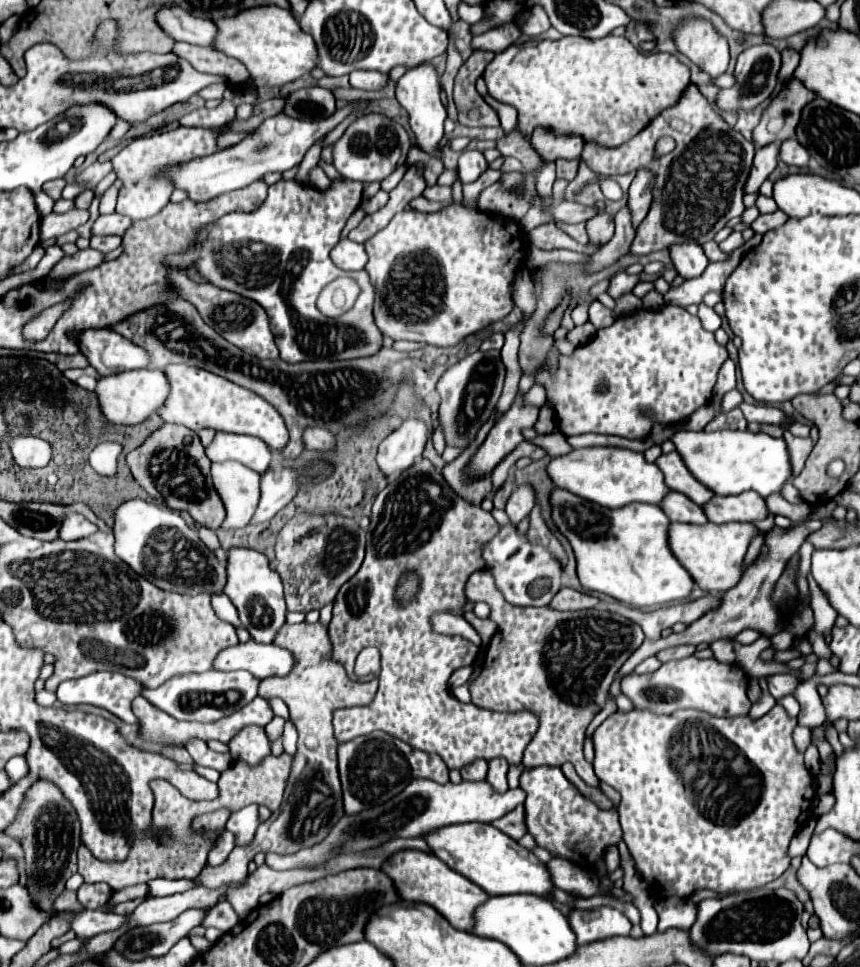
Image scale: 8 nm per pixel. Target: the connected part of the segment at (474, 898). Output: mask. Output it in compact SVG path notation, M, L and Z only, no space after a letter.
M402 850L402 852L396 852L394 856L390 856L384 862L382 870L386 874L390 874L390 878L394 878L394 884L398 886L400 898L410 900L410 902L430 904L456 930L472 932L474 924L476 924L476 920L474 920L476 908L482 906L486 902L486 898L490 898L480 886L476 886L474 882L470 882L462 874L454 872L452 868L448 868L438 856L426 854L426 852L420 852L420 850Z

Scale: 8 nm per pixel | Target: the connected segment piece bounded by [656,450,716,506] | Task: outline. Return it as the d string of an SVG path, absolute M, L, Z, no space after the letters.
M676 450L670 452L670 454L662 454L656 460L656 464L666 476L666 486L670 486L670 490L686 494L698 506L708 504L716 496L710 488L706 488L702 482L698 482L694 478L694 474L686 468L682 456Z

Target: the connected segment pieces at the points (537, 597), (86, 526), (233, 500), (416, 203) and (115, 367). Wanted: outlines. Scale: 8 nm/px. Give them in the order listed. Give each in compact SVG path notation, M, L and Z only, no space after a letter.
M514 522L500 526L498 534L482 546L482 558L486 564L484 568L496 582L496 588L514 606L546 606L562 586L564 568L558 558L546 546L530 544L526 534L518 534L518 526Z
M70 514L70 518L66 518L66 522L62 524L62 540L80 540L80 538L88 538L90 534L94 534L94 530L98 530L92 522L88 522L86 518L82 518L80 514Z
M222 462L212 464L212 480L226 506L222 530L244 528L258 506L262 476L238 462Z
M418 196L418 198L414 198L414 200L410 202L410 208L412 208L412 210L418 210L418 212L436 212L436 210L440 210L440 208L444 208L444 206L438 206L438 202L430 202L430 200L426 200L424 196Z
M110 328L88 330L86 334L76 336L80 342L80 352L86 354L90 366L94 366L102 378L150 366L150 354L142 346Z

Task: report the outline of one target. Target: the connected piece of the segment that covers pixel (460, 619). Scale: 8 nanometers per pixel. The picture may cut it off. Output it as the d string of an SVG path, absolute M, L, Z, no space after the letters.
M434 614L430 618L430 624L432 624L432 630L438 632L438 634L458 634L466 640L470 640L472 644L480 646L480 636L478 632L464 620L464 616L458 616L458 614Z

